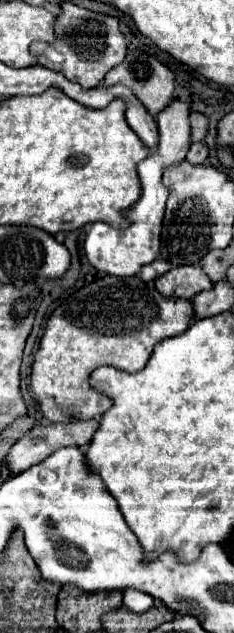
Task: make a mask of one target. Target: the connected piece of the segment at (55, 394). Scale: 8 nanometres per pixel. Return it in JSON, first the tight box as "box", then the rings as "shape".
{"box":[30,276,194,422],"shape":[[[104,276],[74,292],[50,314],[44,328],[44,336],[40,340],[40,348],[32,364],[30,392],[34,394],[44,418],[48,418],[50,422],[76,422],[100,418],[110,408],[110,398],[90,388],[88,384],[90,374],[100,366],[114,366],[118,370],[128,372],[142,370],[154,346],[166,338],[172,338],[174,334],[182,334],[192,322],[192,318],[194,312],[188,300],[168,300],[160,296],[152,284],[142,282],[138,276],[134,278]]]}

